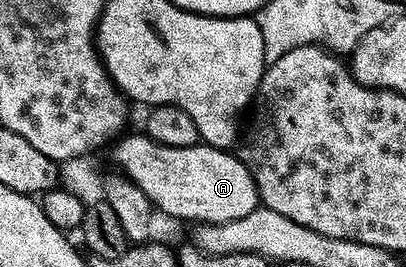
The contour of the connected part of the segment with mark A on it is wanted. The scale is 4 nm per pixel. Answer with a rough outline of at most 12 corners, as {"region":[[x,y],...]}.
{"region":[[124,133],[116,167],[158,213],[199,224],[261,205],[249,168],[206,144]]}

